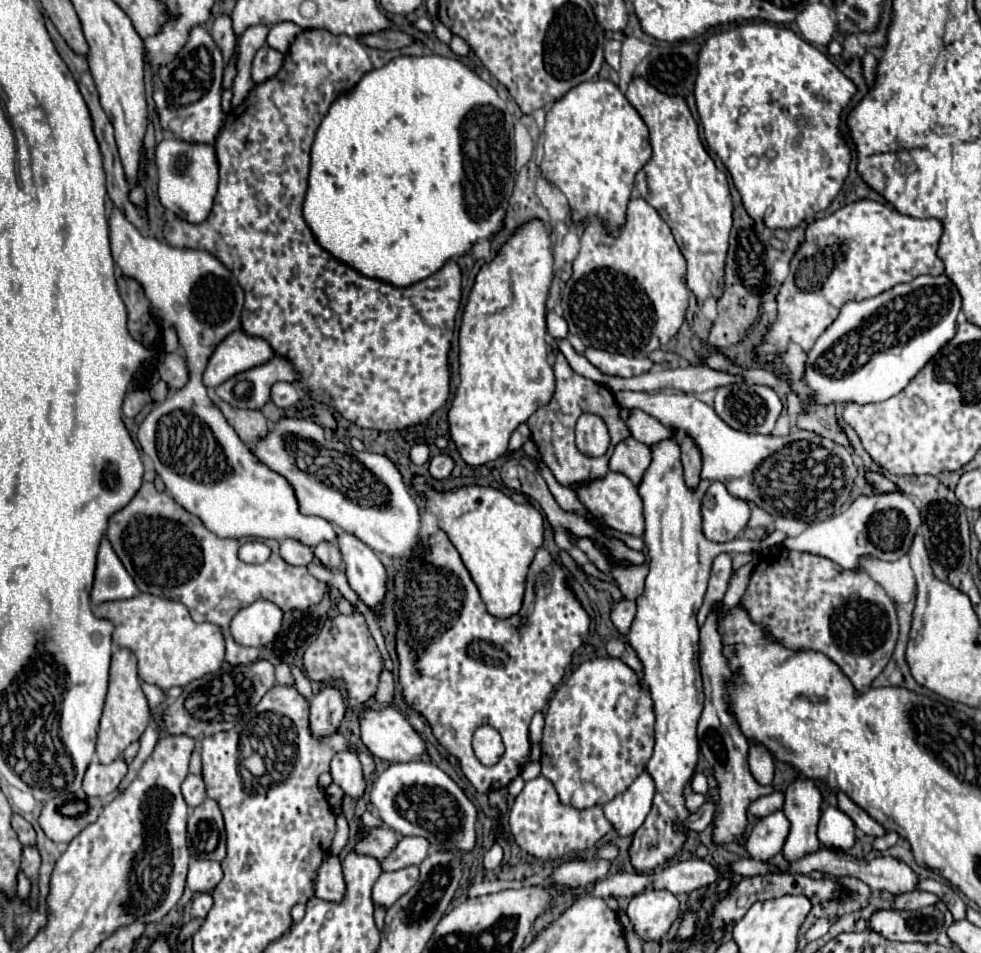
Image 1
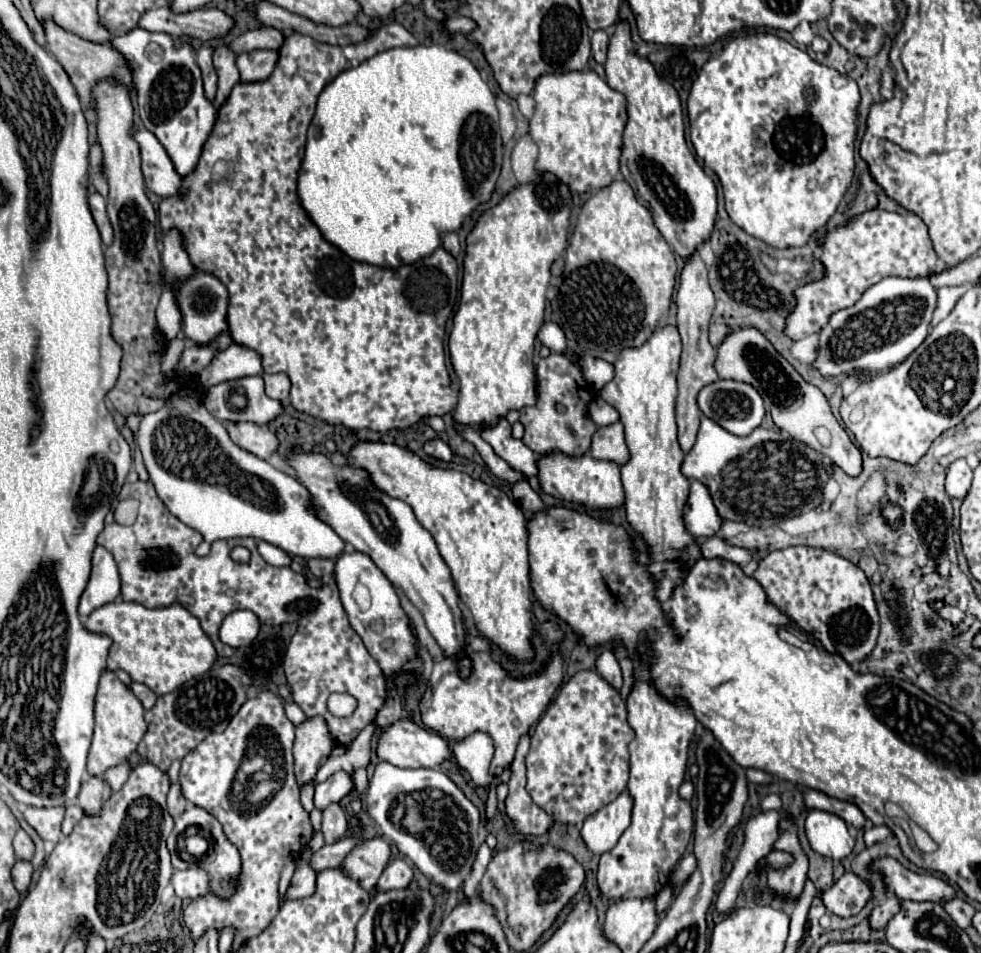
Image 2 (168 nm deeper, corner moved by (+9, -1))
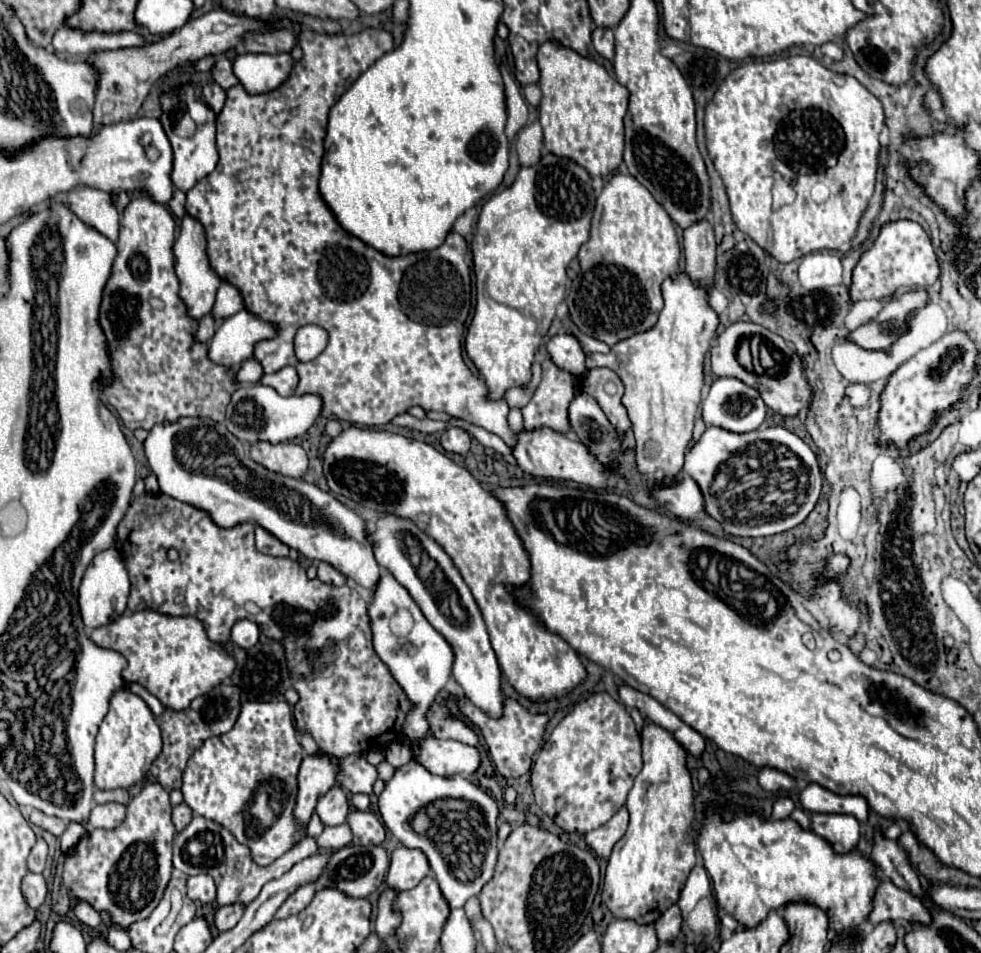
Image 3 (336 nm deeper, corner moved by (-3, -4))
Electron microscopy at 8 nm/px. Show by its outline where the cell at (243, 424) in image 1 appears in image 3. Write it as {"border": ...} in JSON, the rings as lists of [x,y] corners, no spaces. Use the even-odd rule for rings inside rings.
{"border":[[[253,442],[249,454],[257,464],[283,476],[301,478],[307,470],[307,454],[295,442]]]}

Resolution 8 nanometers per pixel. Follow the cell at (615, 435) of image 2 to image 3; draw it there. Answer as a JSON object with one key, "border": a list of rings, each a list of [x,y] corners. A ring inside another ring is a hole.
{"border":[[[609,368],[589,370],[583,390],[599,402],[599,406],[607,414],[611,426],[615,426],[619,440],[625,440],[625,434],[631,430],[631,420],[621,404],[623,382],[619,380],[619,376]]]}

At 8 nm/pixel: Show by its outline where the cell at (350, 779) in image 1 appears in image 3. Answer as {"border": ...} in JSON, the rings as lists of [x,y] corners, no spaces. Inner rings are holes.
{"border":[[[333,786],[317,804],[317,814],[325,826],[339,826],[345,822],[349,812],[347,792],[341,786]]]}

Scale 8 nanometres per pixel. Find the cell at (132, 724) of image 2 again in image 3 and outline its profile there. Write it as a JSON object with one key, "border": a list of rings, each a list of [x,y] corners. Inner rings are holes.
{"border":[[[127,688],[117,690],[109,700],[109,712],[95,740],[95,786],[101,790],[129,788],[143,780],[151,762],[161,752],[161,730],[149,706]]]}

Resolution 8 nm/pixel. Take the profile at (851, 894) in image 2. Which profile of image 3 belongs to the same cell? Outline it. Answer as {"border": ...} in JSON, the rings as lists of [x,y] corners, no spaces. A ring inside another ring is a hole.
{"border":[[[881,880],[875,896],[873,896],[873,910],[869,914],[869,922],[877,926],[885,920],[921,920],[929,924],[929,912],[923,908],[921,900],[917,900],[913,894],[897,888],[891,880]]]}

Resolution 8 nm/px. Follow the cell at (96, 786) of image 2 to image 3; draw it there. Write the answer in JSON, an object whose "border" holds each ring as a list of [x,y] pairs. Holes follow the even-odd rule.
{"border":[[[107,802],[107,804],[93,806],[91,816],[89,816],[89,826],[111,830],[119,826],[123,818],[125,818],[125,806],[121,806],[119,802]]]}

